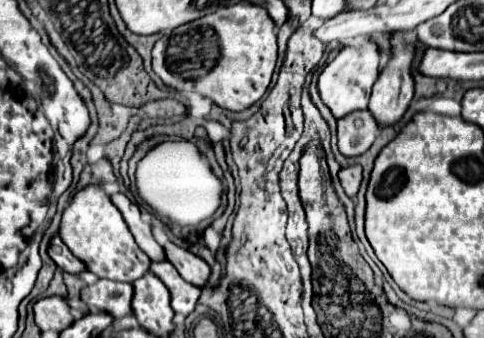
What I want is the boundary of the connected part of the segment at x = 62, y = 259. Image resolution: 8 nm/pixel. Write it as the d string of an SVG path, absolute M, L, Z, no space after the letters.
M53 236L53 238L51 238L49 250L47 250L49 256L51 256L51 260L53 260L61 270L65 270L65 272L69 272L69 274L79 274L79 272L83 272L85 266L77 262L77 258L67 250L67 246L65 246L65 244L57 244L57 246L53 248L53 240L61 240L61 238L59 238L59 236Z

